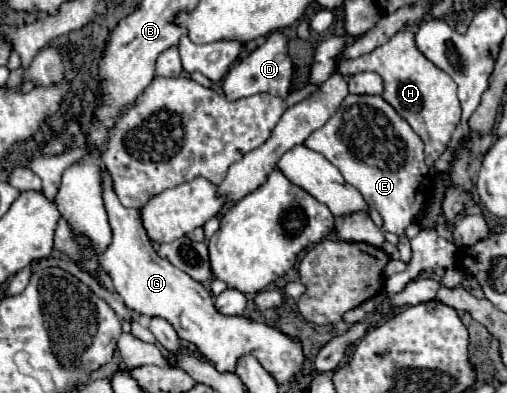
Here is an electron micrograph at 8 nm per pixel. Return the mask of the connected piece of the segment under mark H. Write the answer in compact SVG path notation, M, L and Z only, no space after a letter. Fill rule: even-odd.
M400 31L390 41L380 45L368 55L350 61L338 61L342 75L356 75L362 71L374 71L384 81L384 101L390 103L402 119L422 137L426 145L426 165L432 167L440 153L446 149L452 131L460 121L460 103L456 97L454 79L430 63L416 47L412 31Z

